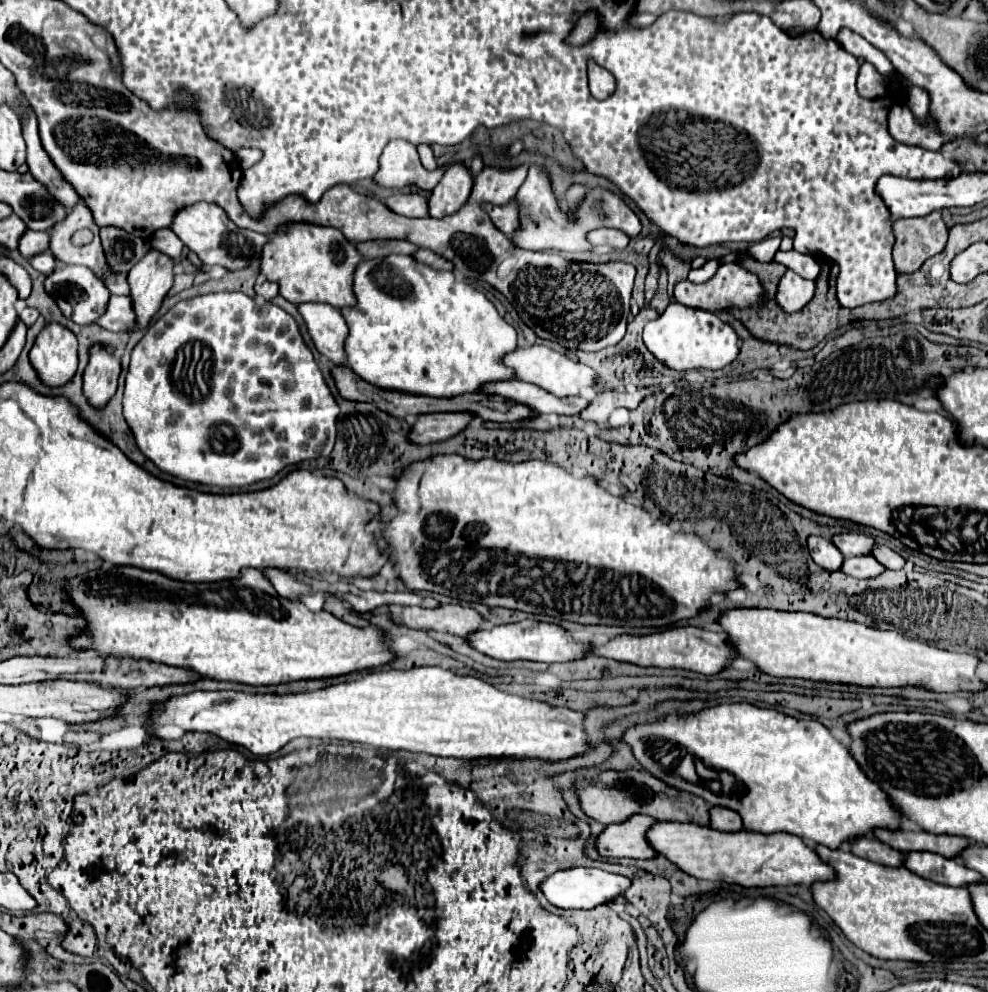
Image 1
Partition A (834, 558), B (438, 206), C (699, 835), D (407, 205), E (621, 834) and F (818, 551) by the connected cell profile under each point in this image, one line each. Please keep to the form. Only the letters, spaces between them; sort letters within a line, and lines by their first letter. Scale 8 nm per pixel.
A F
B
C
D
E

